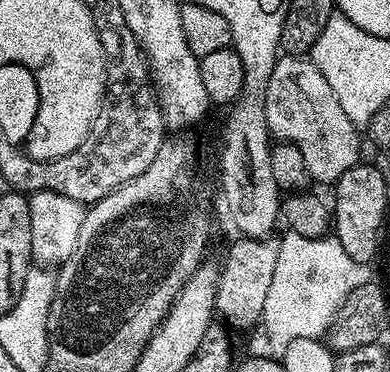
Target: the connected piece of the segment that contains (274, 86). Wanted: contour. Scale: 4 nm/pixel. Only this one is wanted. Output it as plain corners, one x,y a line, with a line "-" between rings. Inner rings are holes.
281,54
274,65
274,73
268,75
268,84
266,85
266,121
268,130
277,140
285,143
298,145
298,150
302,152
302,158
306,161
306,169
313,180
320,183
335,184
337,179
346,173
346,169
355,167
361,162
360,155
360,135
361,132
342,113
342,105
338,97
334,97
334,89
322,77
322,73
313,65
311,58
298,55

